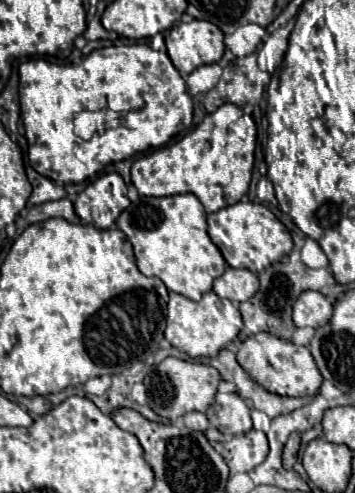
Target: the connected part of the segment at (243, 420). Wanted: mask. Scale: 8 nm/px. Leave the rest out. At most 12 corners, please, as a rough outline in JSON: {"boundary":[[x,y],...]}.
{"boundary":[[216,393],[206,417],[224,435],[252,429],[238,393]]}

